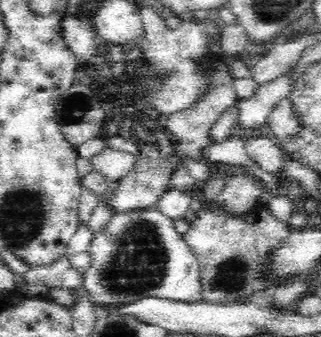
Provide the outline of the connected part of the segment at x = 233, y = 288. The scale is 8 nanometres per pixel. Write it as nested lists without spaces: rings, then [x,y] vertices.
[[[203,202],[197,216],[189,223],[189,230],[183,238],[191,244],[201,265],[202,302],[230,304],[249,302],[251,296],[269,287],[265,279],[259,277],[268,251],[288,235],[286,224],[278,220],[270,211],[256,206],[244,217],[234,217],[228,212]]]

